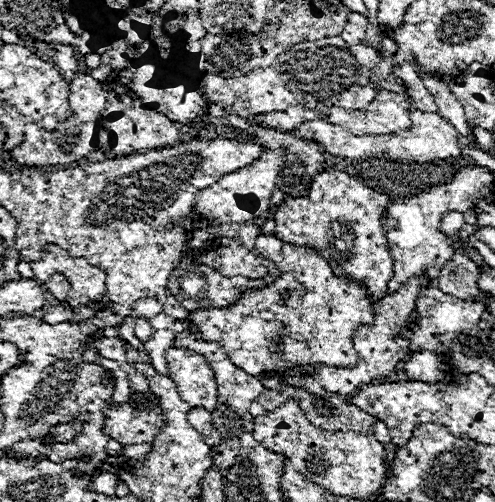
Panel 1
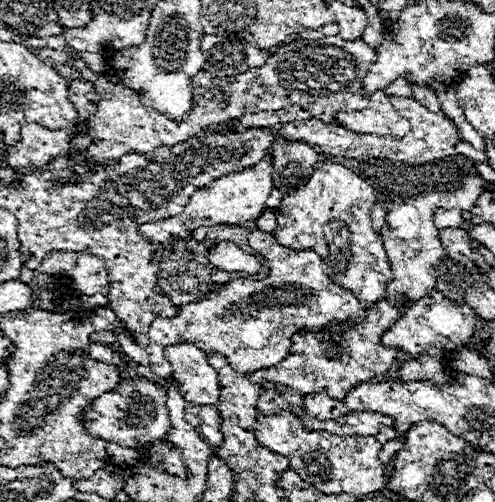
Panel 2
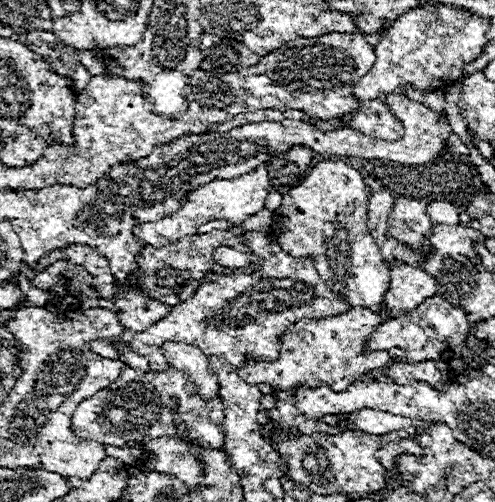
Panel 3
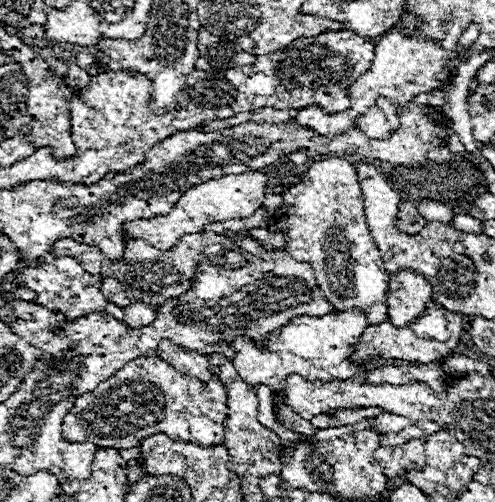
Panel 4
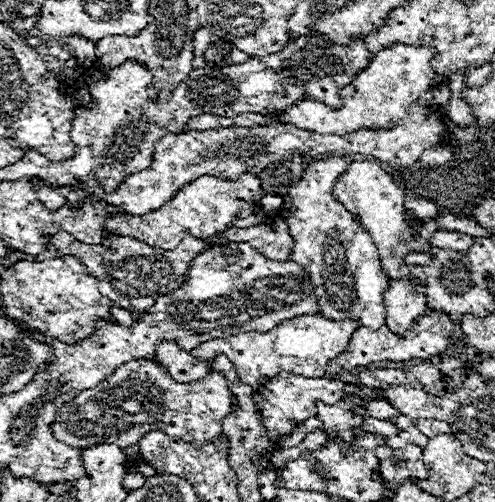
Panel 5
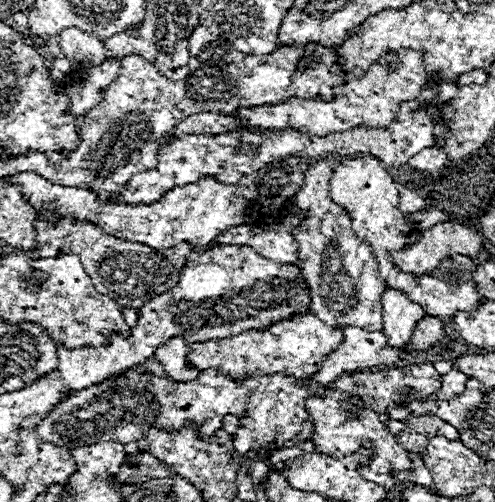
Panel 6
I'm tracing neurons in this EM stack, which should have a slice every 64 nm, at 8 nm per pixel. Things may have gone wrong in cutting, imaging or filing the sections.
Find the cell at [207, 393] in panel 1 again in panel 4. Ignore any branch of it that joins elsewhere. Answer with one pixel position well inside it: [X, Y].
[189, 363]

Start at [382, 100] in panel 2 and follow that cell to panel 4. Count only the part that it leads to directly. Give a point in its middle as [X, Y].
[374, 123]

